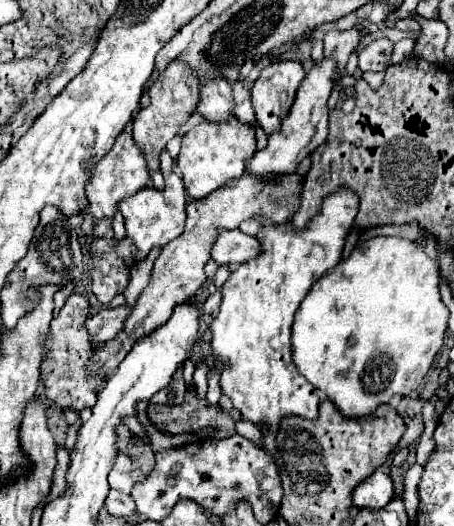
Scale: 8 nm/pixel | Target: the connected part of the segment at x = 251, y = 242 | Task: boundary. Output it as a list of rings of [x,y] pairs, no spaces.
[[[221,230],[217,242],[211,250],[211,258],[217,264],[239,266],[261,254],[261,244],[257,238],[243,234],[241,230]]]

